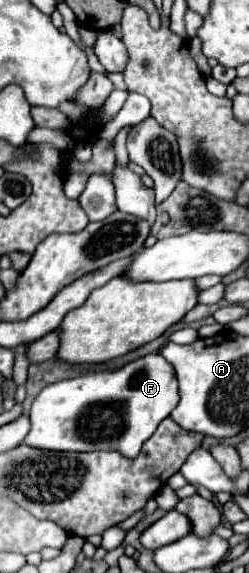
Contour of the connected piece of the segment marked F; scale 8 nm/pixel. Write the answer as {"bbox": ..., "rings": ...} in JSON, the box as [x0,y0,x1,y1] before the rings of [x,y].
{"bbox":[25,354,179,458],"rings":[[[147,354],[125,364],[113,372],[93,372],[83,374],[71,380],[61,380],[49,384],[41,390],[35,398],[29,420],[31,432],[25,438],[25,444],[39,450],[55,450],[55,452],[93,452],[93,450],[117,450],[127,458],[135,458],[145,440],[157,430],[159,422],[173,412],[175,404],[179,402],[177,394],[177,376],[175,368],[161,354]]]}

